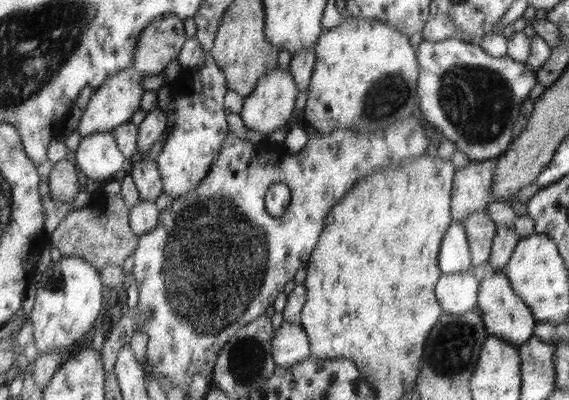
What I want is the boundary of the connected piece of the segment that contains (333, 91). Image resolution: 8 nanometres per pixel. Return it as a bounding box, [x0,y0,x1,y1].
[301,18,421,132]

